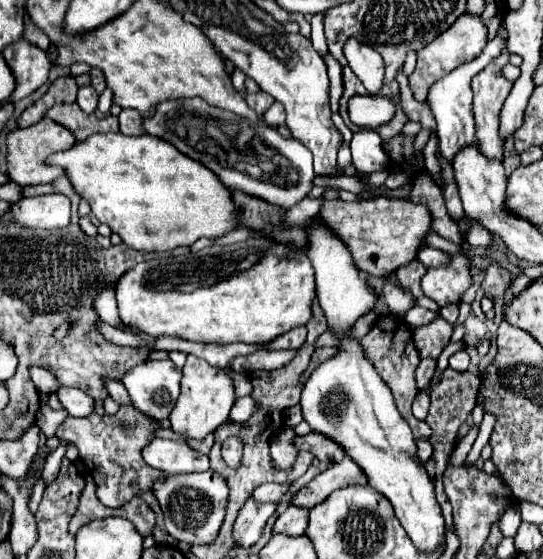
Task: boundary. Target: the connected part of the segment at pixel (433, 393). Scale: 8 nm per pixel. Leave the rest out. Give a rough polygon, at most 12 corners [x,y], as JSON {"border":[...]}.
{"border":[[446,368],[430,388],[434,448],[426,470],[444,524],[452,506],[442,488],[458,430],[476,406],[480,380]]}

